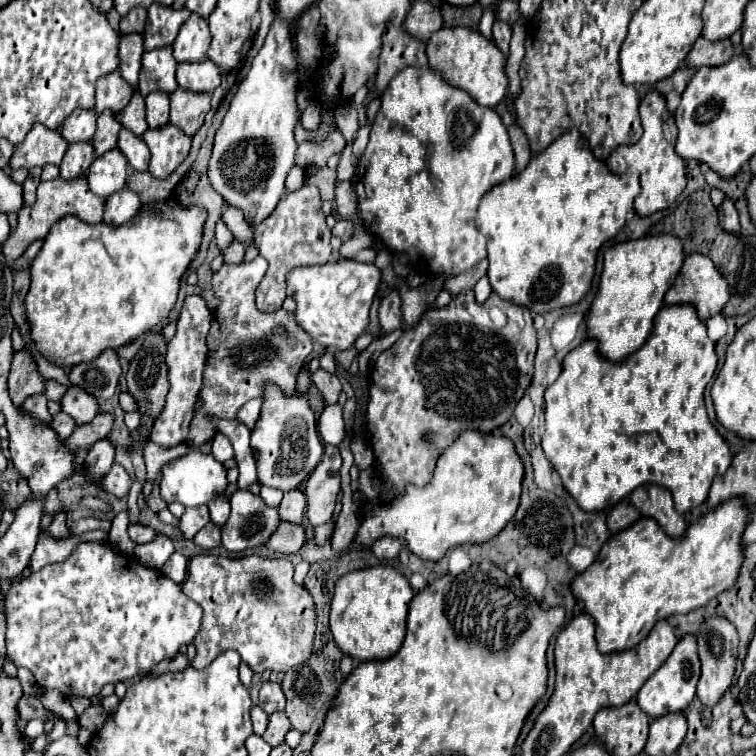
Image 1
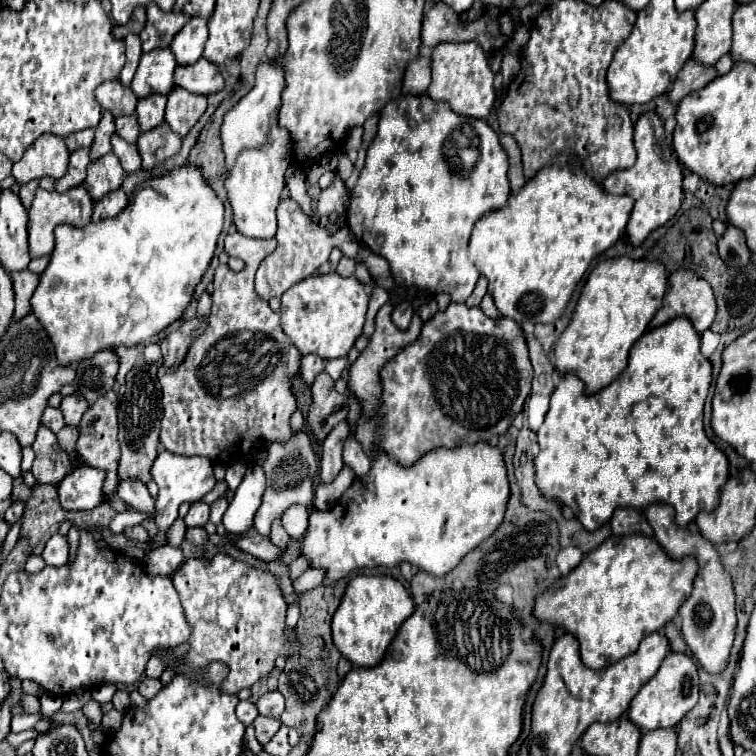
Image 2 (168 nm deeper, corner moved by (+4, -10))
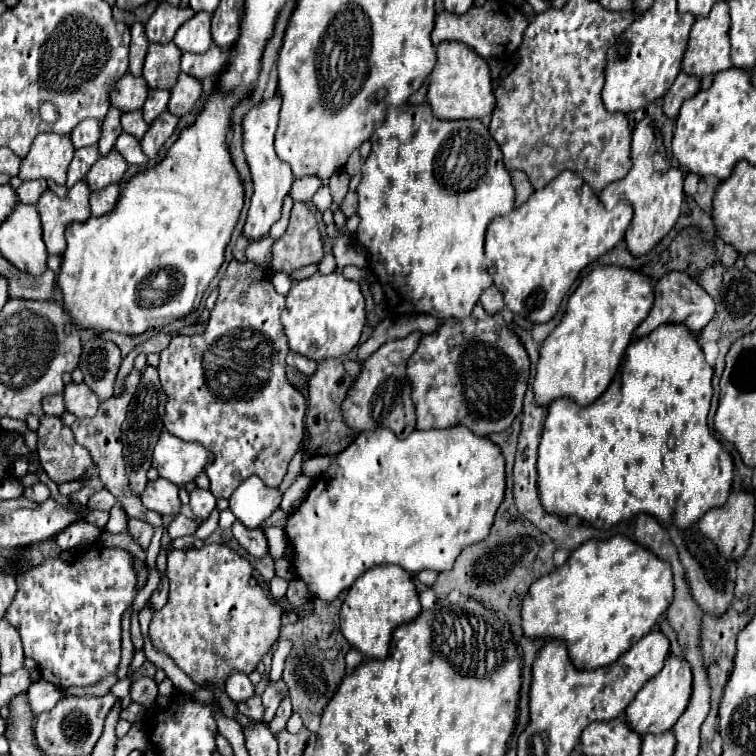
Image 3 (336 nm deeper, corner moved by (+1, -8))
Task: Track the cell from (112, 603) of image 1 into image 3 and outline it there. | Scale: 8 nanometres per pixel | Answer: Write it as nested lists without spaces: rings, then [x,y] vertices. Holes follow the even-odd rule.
[[[94,544],[88,550],[84,550],[80,556],[76,556],[72,562],[62,562],[60,558],[46,558],[42,564],[34,566],[32,570],[28,570],[26,574],[22,574],[18,578],[18,592],[16,592],[16,598],[6,612],[6,620],[10,624],[14,624],[16,628],[20,626],[18,630],[20,630],[20,638],[22,638],[22,646],[24,646],[24,656],[34,658],[38,662],[40,674],[42,674],[44,680],[56,684],[58,688],[64,688],[64,686],[94,686],[102,678],[106,678],[110,674],[116,674],[116,670],[118,670],[118,664],[120,664],[120,632],[122,632],[120,630],[120,618],[136,596],[136,582],[138,580],[136,580],[134,568],[132,568],[132,556],[122,548],[106,548],[102,544]]]

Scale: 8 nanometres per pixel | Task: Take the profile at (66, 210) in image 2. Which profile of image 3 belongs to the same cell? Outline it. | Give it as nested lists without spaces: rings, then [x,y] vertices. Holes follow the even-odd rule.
[[[84,180],[76,182],[76,186],[70,188],[66,198],[58,198],[52,190],[46,190],[36,208],[42,220],[44,230],[44,244],[48,248],[48,254],[64,254],[64,248],[60,248],[60,232],[70,222],[84,222],[90,218],[90,206],[88,206],[90,188]]]

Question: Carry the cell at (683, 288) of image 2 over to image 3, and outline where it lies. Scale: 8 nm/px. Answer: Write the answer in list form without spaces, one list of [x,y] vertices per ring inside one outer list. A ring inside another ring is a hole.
[[[670,272],[662,276],[656,286],[654,286],[654,306],[648,314],[648,318],[636,328],[634,336],[642,338],[660,324],[684,324],[690,332],[700,332],[714,316],[714,300],[710,294],[706,294],[704,288],[700,288],[698,282],[694,282],[688,274],[684,272]]]

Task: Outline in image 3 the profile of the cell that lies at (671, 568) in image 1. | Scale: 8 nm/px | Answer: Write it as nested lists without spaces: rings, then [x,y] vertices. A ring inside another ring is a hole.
[[[626,536],[586,540],[564,566],[538,578],[522,600],[522,632],[526,638],[556,638],[566,644],[580,670],[612,664],[634,642],[650,632],[672,602],[672,568]]]

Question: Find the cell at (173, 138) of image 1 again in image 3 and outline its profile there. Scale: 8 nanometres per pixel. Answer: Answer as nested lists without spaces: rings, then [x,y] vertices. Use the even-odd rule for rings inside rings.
[[[168,110],[164,114],[160,114],[148,128],[148,132],[144,134],[144,138],[140,140],[142,150],[148,158],[154,158],[158,154],[158,150],[162,148],[162,144],[172,136],[174,128],[178,124],[178,118],[172,116]]]

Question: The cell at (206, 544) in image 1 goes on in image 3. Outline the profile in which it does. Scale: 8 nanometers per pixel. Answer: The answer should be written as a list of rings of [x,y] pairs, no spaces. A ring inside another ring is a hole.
[[[178,514],[178,516],[170,522],[170,526],[168,526],[166,530],[168,530],[168,534],[170,534],[172,538],[178,538],[178,536],[188,536],[188,534],[194,534],[194,532],[196,532],[196,528],[198,528],[196,520],[186,518],[184,514]]]

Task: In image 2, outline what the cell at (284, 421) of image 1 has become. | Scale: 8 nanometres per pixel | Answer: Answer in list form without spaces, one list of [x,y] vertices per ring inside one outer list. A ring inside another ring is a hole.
[[[307,430],[293,432],[289,436],[289,442],[273,442],[273,446],[269,446],[269,450],[265,450],[265,458],[257,456],[255,462],[261,462],[261,466],[265,466],[267,490],[263,496],[263,504],[257,510],[257,518],[253,522],[253,528],[261,536],[269,536],[271,522],[279,514],[283,514],[289,506],[293,506],[293,504],[309,506],[311,504],[313,484],[315,484],[315,478],[319,472],[319,462],[317,462],[317,454],[315,454],[315,448],[311,444],[311,436]]]

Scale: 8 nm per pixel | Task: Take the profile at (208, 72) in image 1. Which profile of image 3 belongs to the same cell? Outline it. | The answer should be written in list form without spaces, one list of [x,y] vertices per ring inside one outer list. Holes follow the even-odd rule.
[[[212,44],[208,48],[208,52],[202,54],[184,54],[182,56],[182,72],[202,80],[206,76],[214,76],[220,74],[226,66],[228,54],[222,48],[216,48],[216,44]]]

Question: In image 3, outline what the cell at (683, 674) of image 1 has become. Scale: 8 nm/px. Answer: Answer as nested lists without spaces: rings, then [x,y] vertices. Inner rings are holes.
[[[668,656],[664,668],[652,680],[648,680],[644,684],[644,688],[636,694],[636,698],[626,708],[626,722],[640,736],[650,734],[650,732],[658,734],[658,732],[672,730],[672,726],[680,718],[680,712],[684,712],[684,706],[690,700],[690,694],[692,694],[692,670],[690,670],[690,664],[684,658]]]

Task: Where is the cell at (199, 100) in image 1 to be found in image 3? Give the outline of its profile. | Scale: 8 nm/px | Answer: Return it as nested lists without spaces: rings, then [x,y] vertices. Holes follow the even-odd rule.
[[[180,72],[176,86],[170,90],[170,100],[168,100],[168,110],[176,116],[184,116],[194,108],[202,94],[202,86],[194,76],[186,76]]]

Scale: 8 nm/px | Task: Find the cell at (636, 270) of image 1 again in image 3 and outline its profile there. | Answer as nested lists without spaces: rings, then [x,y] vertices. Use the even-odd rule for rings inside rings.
[[[596,266],[590,274],[582,278],[574,294],[568,298],[566,314],[560,324],[550,332],[550,336],[542,342],[540,358],[536,364],[536,376],[532,382],[534,400],[540,406],[552,404],[552,400],[568,398],[580,406],[592,404],[612,382],[620,360],[626,352],[626,346],[632,340],[634,330],[644,322],[654,302],[654,286],[648,276],[636,270],[620,268],[620,266]]]

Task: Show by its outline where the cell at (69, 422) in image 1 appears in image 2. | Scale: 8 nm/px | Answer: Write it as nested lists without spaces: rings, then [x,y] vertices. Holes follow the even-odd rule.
[[[45,408],[41,422],[43,422],[47,428],[51,428],[53,434],[57,434],[57,432],[65,426],[65,422],[63,422],[63,414],[61,414],[59,408]]]

